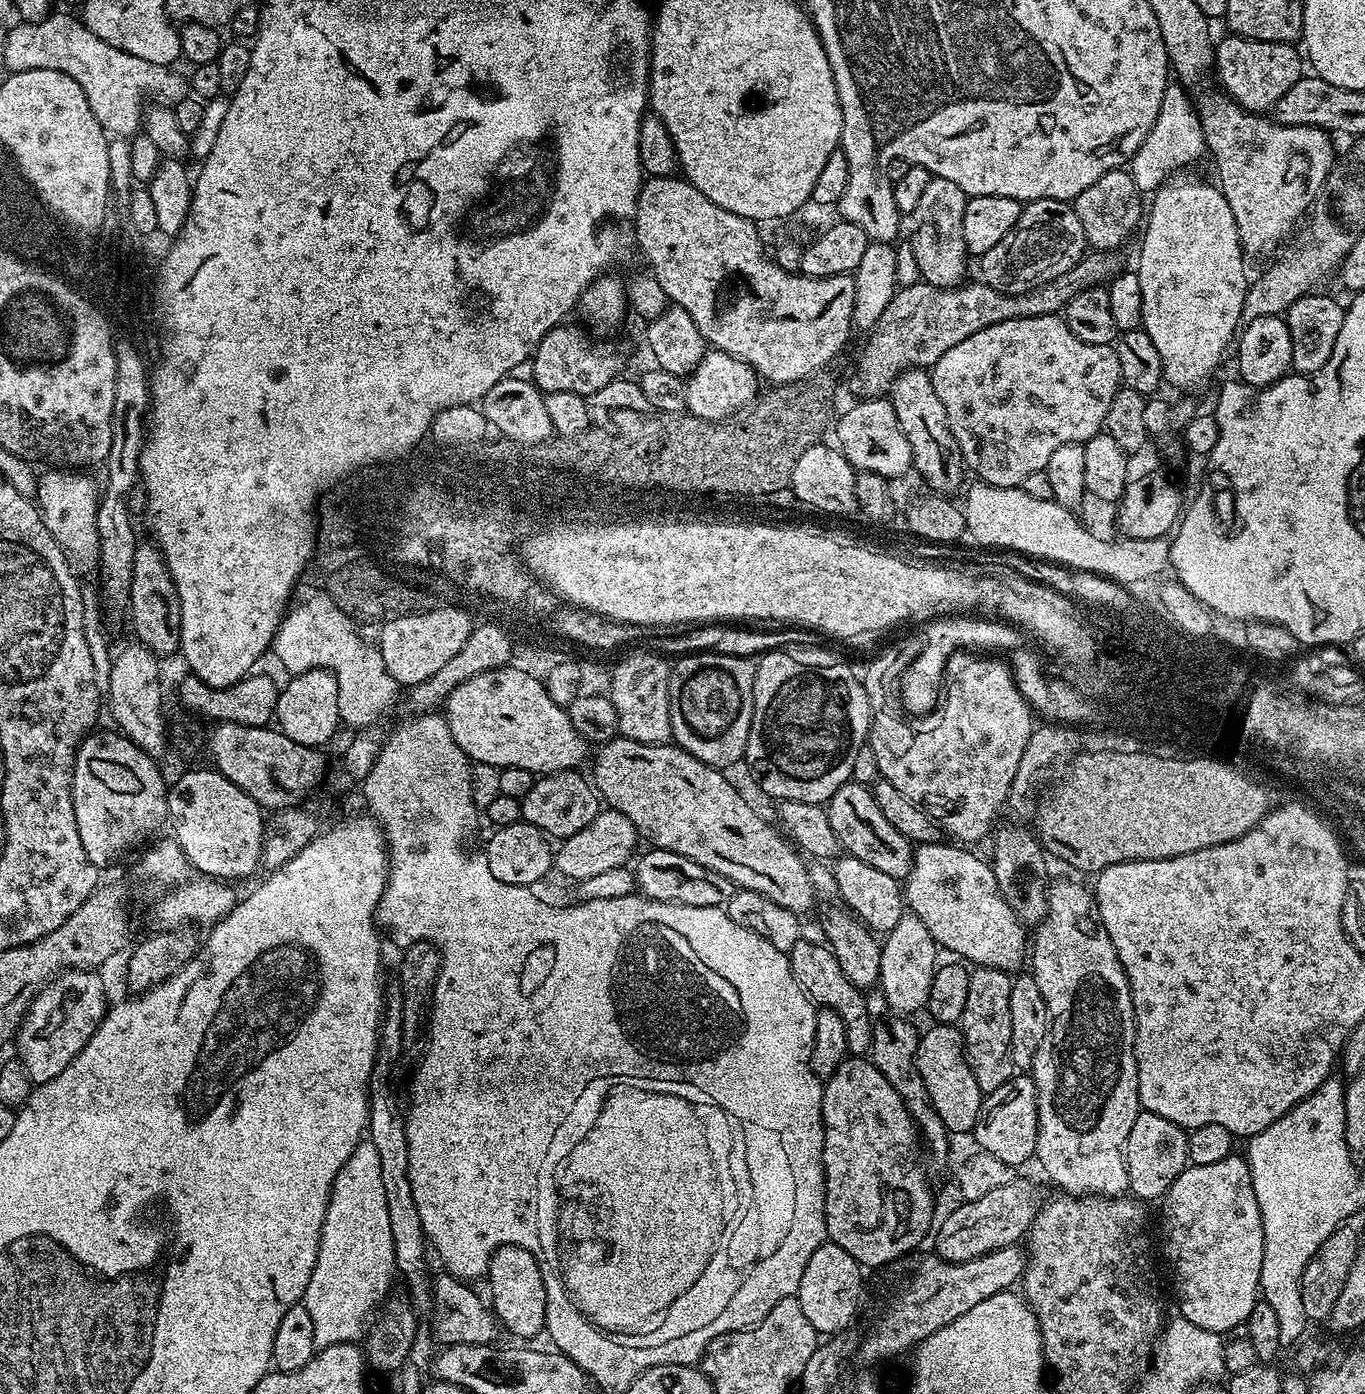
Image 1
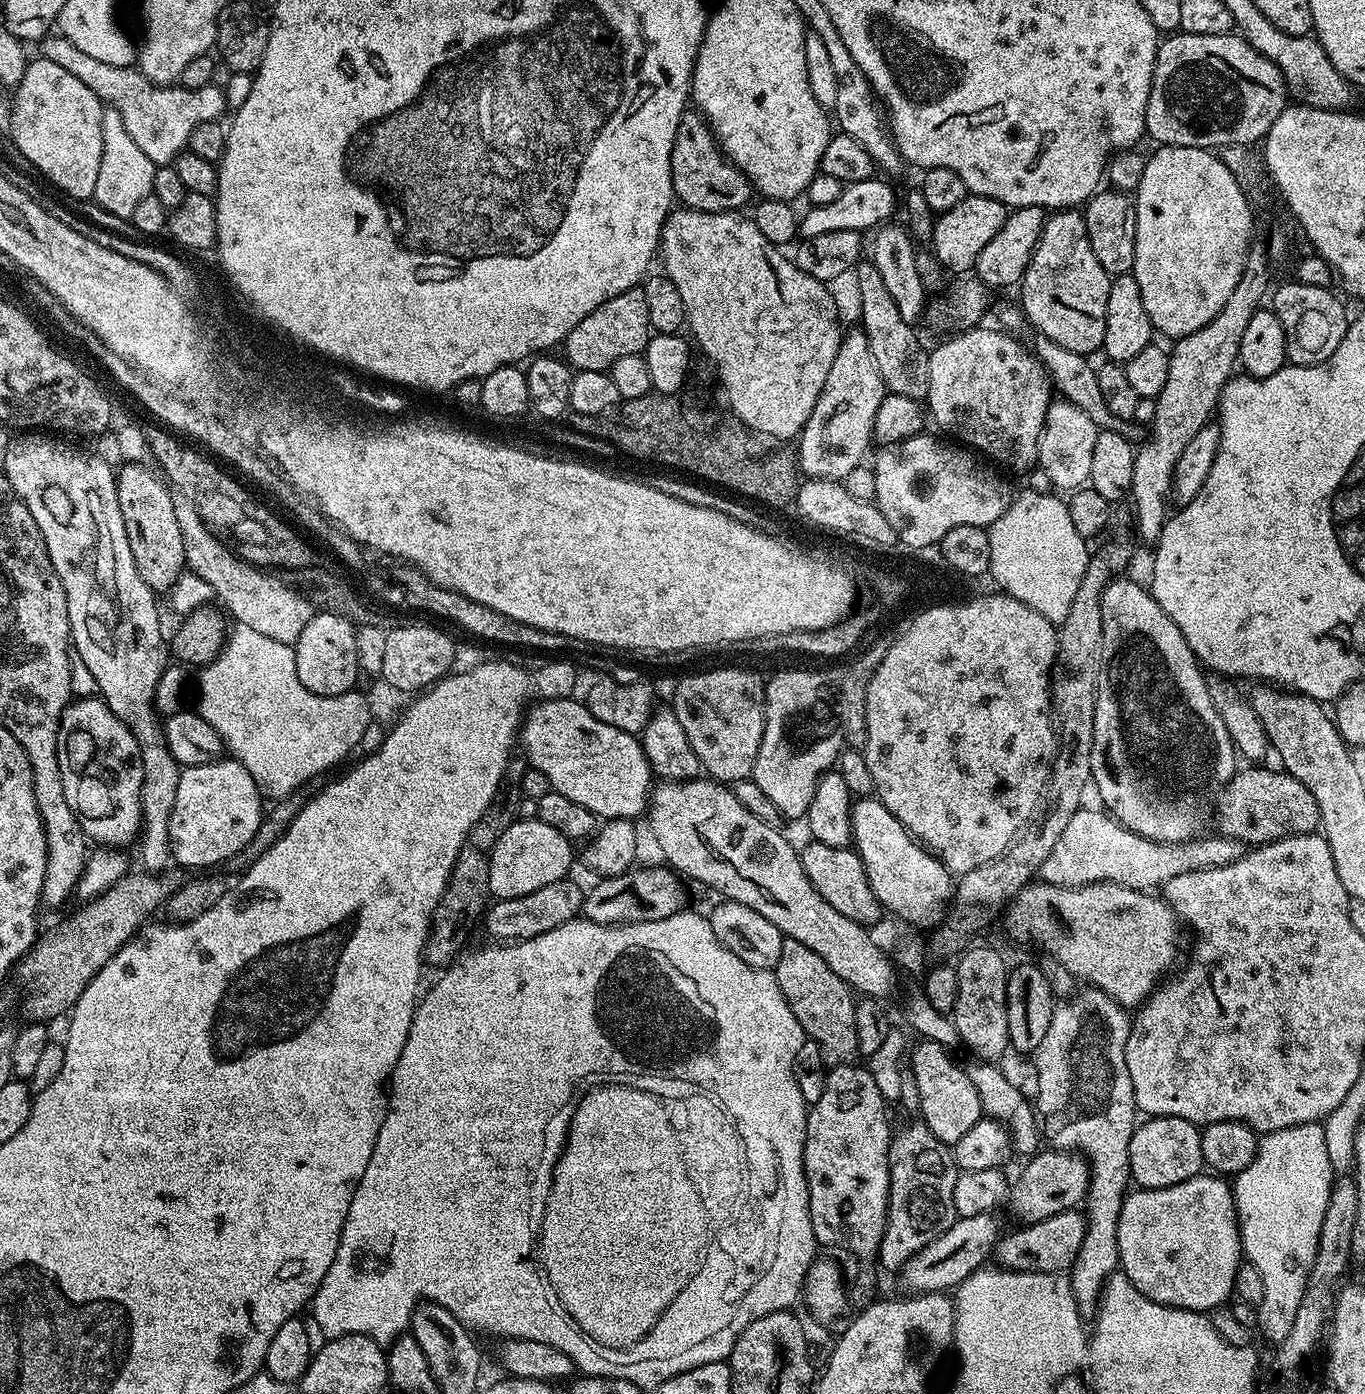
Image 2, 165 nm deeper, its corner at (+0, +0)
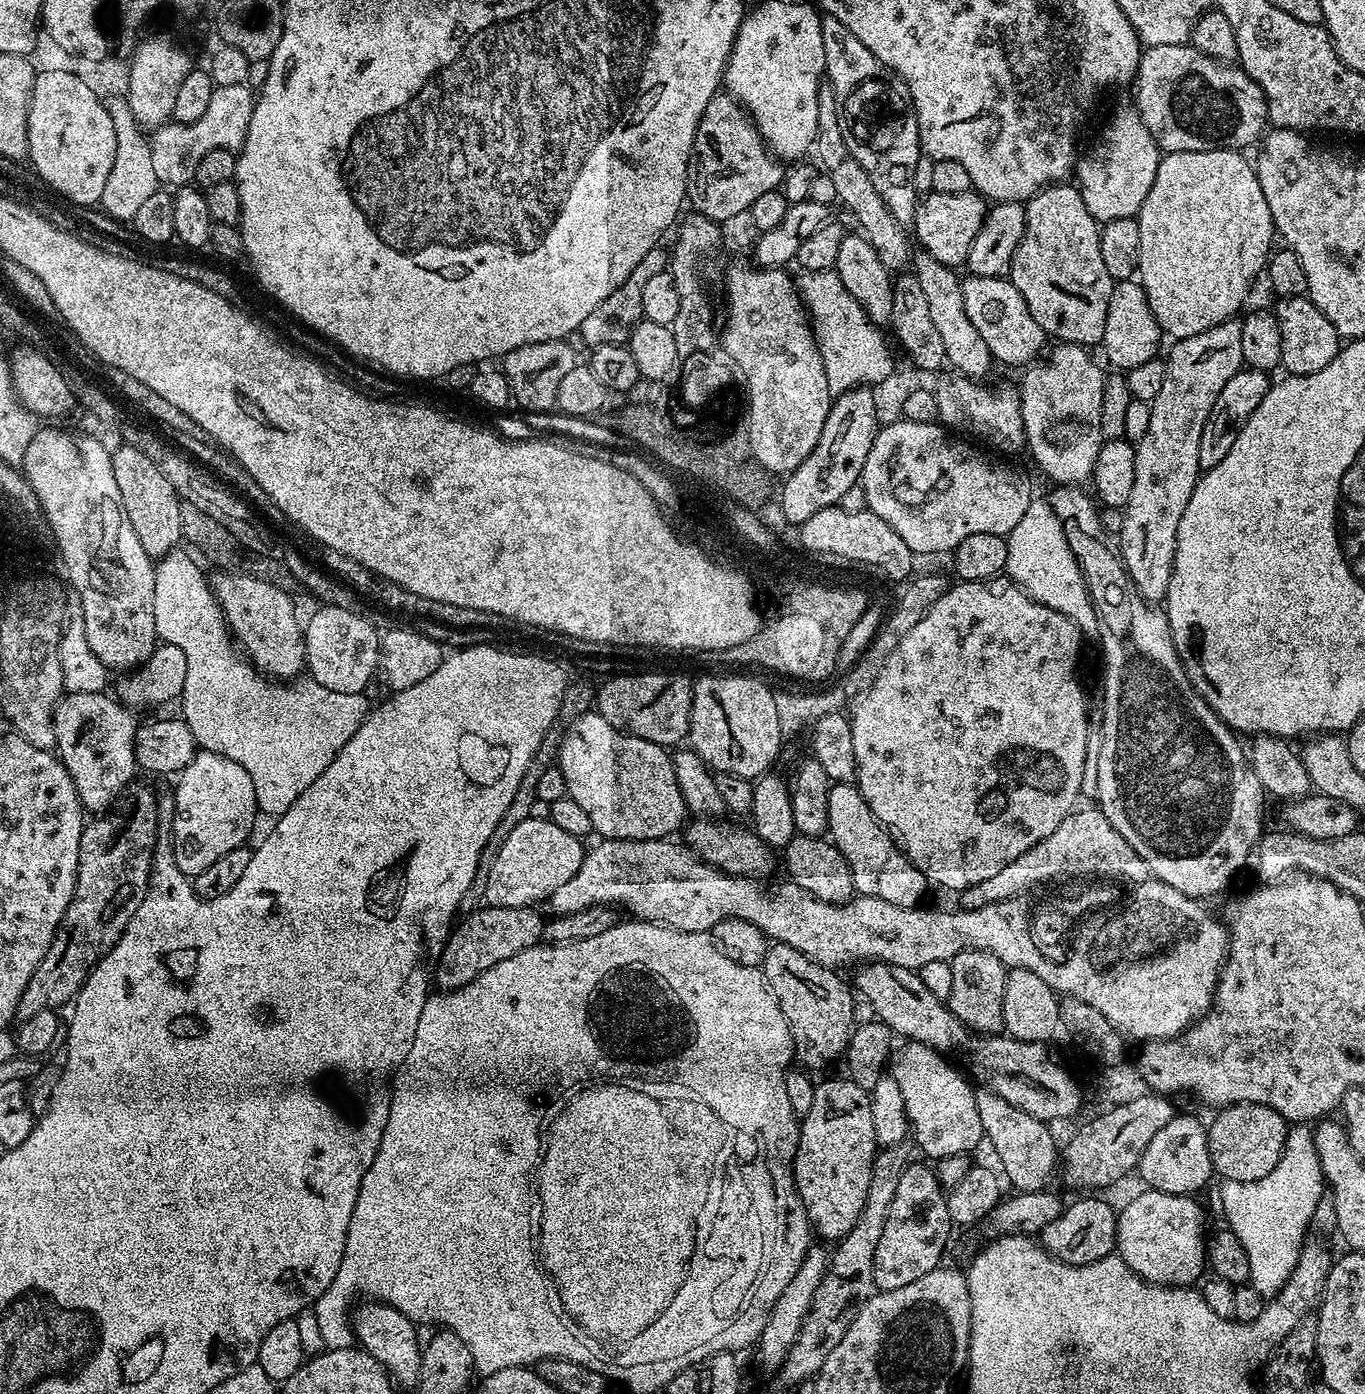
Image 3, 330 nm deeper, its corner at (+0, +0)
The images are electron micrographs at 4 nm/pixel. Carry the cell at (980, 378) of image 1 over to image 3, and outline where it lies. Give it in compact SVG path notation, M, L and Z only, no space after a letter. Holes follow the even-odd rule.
M951 374L940 385L935 385L938 402L938 420L945 429L960 434L969 432L980 440L985 440L1000 452L1016 452L1025 447L1024 419L1020 409L1020 393L1015 387L1000 384L997 388L987 388L987 383L969 380L959 374Z

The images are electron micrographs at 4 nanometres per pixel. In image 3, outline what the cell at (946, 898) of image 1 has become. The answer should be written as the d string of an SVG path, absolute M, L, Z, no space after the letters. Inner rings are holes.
M855 783L832 785L828 795L827 835L842 858L846 858L859 895L877 896L899 908L914 908L923 901L920 899L924 891L930 888L928 880L922 870L908 861L889 829L876 819Z

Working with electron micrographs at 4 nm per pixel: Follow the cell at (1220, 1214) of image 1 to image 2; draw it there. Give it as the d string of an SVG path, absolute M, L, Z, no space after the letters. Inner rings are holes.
M1201 1174L1174 1186L1140 1188L1125 1195L1118 1218L1119 1267L1148 1300L1168 1308L1208 1314L1225 1307L1233 1299L1236 1272L1242 1263L1242 1245L1234 1188L1224 1180L1227 1179L1216 1174Z

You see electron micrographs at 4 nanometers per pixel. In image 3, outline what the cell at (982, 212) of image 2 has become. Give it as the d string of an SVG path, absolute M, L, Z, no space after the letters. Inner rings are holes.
M929 192L917 203L915 239L920 239L919 247L929 252L938 262L948 268L959 269L967 265L970 246L974 246L974 238L978 238L978 230L982 230L984 215L988 213L989 205L979 192L963 192L962 194L942 194Z

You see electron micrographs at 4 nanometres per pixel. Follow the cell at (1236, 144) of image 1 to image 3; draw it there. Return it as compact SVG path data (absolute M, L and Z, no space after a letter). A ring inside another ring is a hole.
M1242 319L1224 320L1218 326L1210 326L1210 330L1202 330L1202 334L1182 338L1171 346L1173 348L1169 350L1168 356L1166 352L1164 360L1166 382L1162 382L1158 398L1150 401L1150 430L1146 430L1146 434L1135 441L1134 486L1130 493L1130 502L1122 509L1124 521L1120 524L1120 544L1118 543L1120 559L1123 560L1138 594L1153 606L1159 605L1167 597L1176 557L1178 522L1182 522L1186 502L1190 502L1190 494L1194 494L1196 481L1202 475L1198 462L1198 442L1202 442L1202 430L1206 430L1210 410L1214 410L1214 402L1218 402L1222 386L1226 386L1226 382L1230 382L1230 378L1234 378L1234 374L1245 367L1242 354Z

